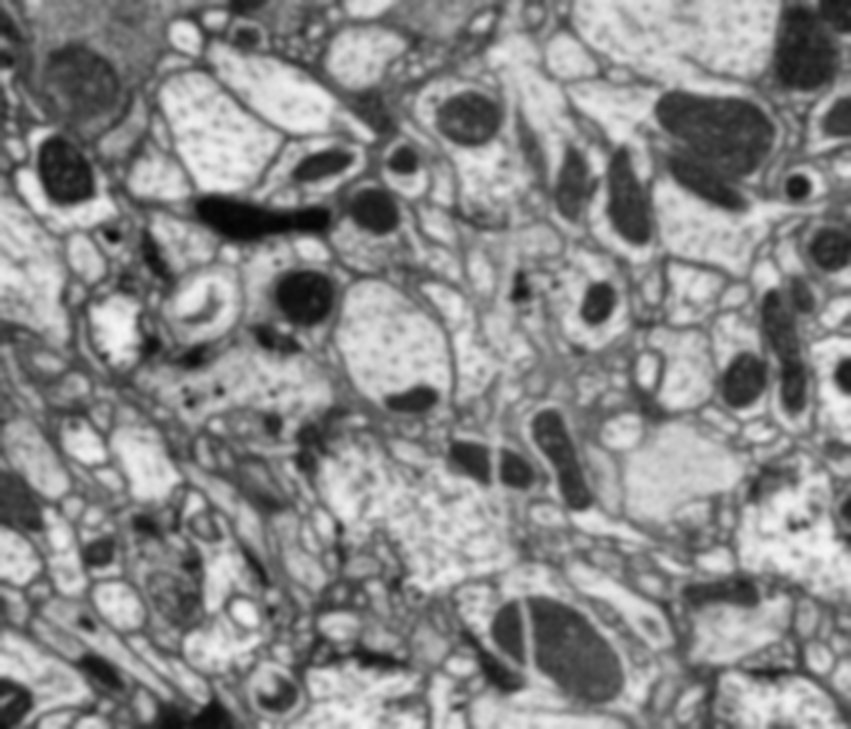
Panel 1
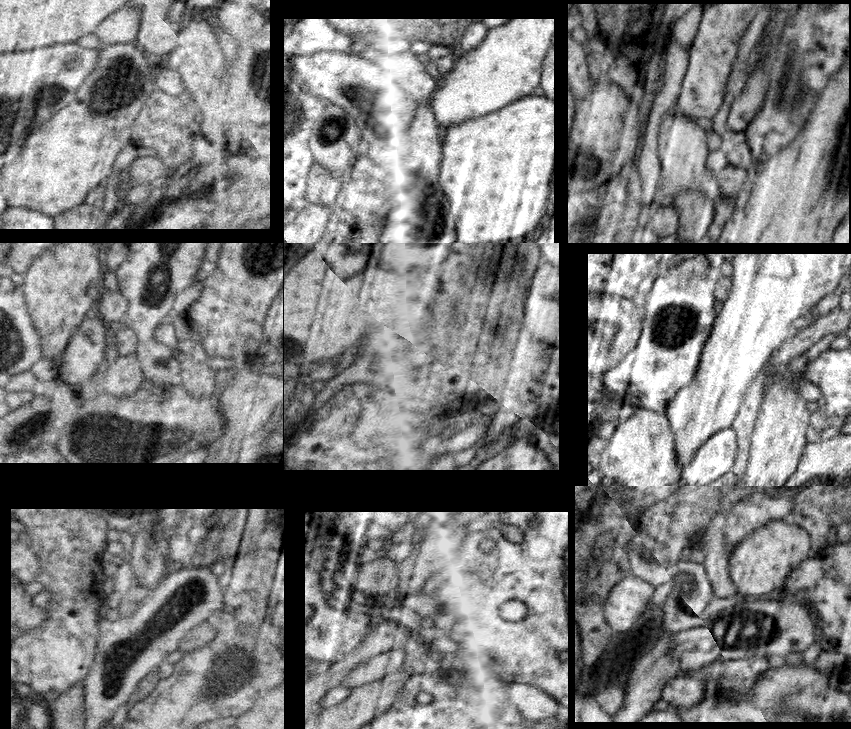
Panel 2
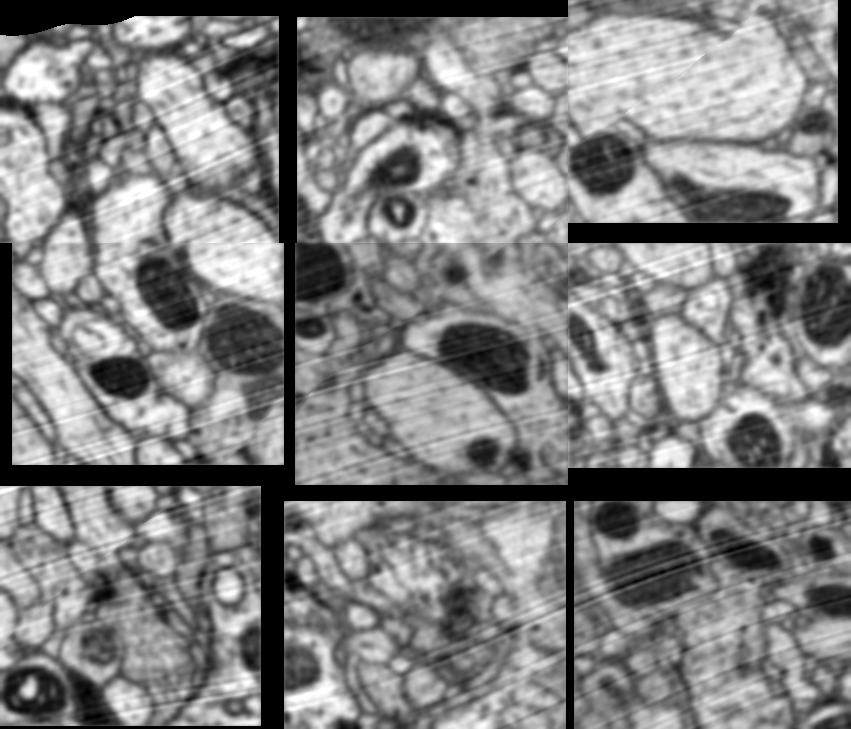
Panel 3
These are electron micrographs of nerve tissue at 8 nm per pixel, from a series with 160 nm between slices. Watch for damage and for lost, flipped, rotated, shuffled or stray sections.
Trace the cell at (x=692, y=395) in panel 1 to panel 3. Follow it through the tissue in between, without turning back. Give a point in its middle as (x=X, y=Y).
(x=691, y=370)

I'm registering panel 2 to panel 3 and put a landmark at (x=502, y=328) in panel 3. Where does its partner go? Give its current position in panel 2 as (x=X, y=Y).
(x=249, y=219)

